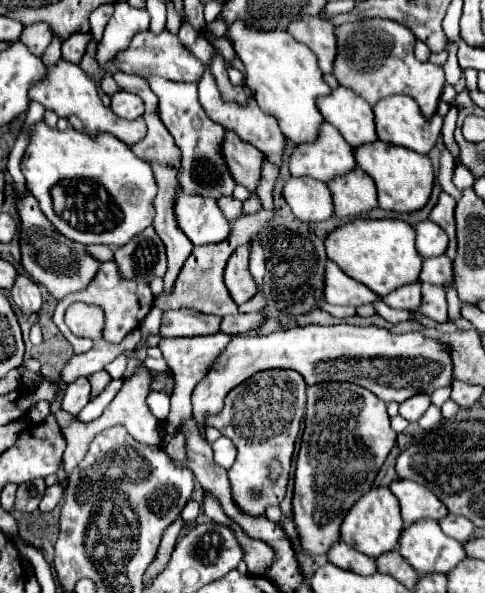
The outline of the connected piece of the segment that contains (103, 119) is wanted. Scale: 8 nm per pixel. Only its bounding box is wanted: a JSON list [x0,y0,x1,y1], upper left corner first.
[29,59,147,145]

